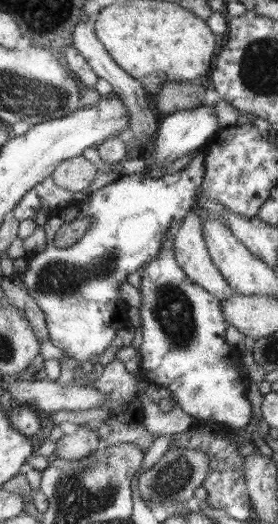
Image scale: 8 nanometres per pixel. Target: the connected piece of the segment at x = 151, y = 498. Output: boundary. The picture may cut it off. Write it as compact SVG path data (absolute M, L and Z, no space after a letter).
M176 447L168 449L165 455L151 468L141 472L138 490L147 507L167 507L179 502L187 502L194 495L193 491L205 483L207 472L210 469L209 454L202 450L183 449Z

